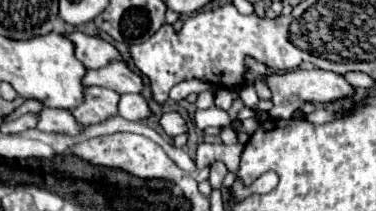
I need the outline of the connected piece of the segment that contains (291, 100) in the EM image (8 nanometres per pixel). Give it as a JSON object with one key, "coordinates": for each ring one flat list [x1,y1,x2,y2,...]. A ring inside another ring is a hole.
{"coordinates":[[291,70,291,72,281,72,281,74,269,74,267,78,269,88,273,92,273,110,271,116,273,118,291,118,291,114,301,108,305,102,313,102,313,104,327,104,327,102,337,102,343,98,349,98,355,94,355,88,341,76,335,72,327,72,327,70]]}

